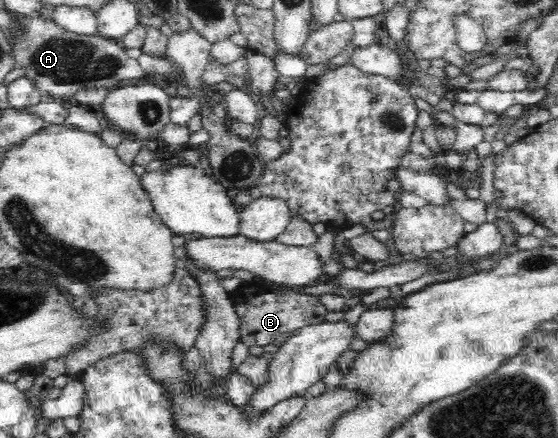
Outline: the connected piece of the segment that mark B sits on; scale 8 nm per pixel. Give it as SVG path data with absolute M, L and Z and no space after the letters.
M245 282L235 291L229 292L233 306L240 320L240 341L243 344L257 345L281 345L295 333L296 329L306 325L325 323L328 310L321 304L319 296L301 294L295 291L275 293L265 288L263 283Z

